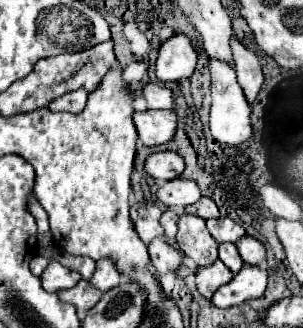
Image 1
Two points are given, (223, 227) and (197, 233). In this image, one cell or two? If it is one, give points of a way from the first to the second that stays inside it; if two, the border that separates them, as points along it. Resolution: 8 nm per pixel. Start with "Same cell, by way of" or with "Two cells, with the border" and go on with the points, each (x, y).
Two cells, with the border (206, 220), (206, 225), (208, 231), (210, 232), (210, 235), (212, 235), (212, 237), (214, 237), (214, 239), (219, 244)

